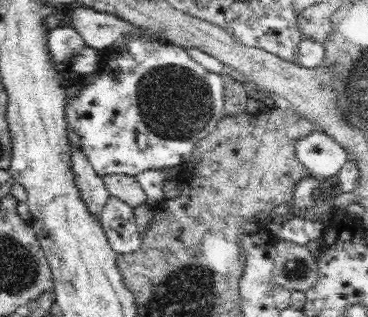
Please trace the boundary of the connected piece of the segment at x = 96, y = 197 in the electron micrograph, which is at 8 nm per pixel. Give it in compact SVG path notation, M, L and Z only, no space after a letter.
M71 145L71 168L74 181L91 215L100 217L101 209L105 208L110 193L106 184L99 176L92 164L88 161L86 154L77 146Z

